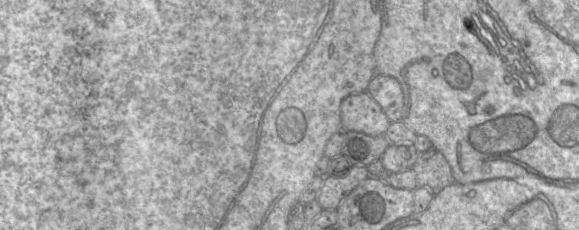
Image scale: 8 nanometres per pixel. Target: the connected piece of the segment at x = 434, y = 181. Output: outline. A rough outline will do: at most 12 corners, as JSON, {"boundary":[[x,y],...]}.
{"boundary":[[435,148],[419,152],[411,169],[417,186],[434,194],[455,183]]}

